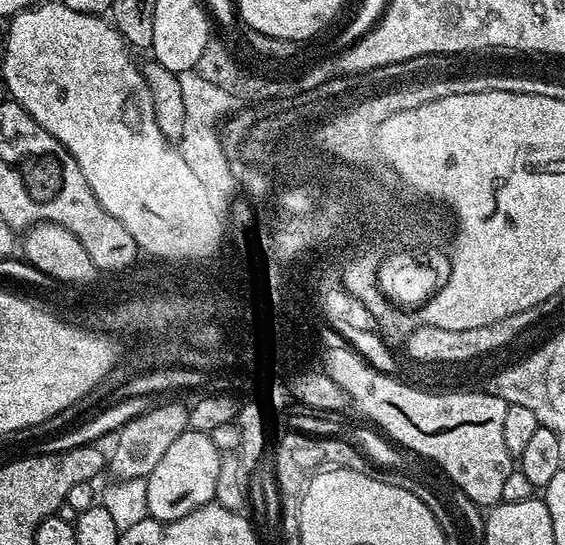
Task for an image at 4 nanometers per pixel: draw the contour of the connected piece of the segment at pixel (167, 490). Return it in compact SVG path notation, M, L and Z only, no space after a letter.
M186 430L174 438L170 450L158 461L158 466L147 476L146 506L148 515L153 520L177 520L186 518L203 504L215 501L219 464L222 452L211 441L209 433Z

